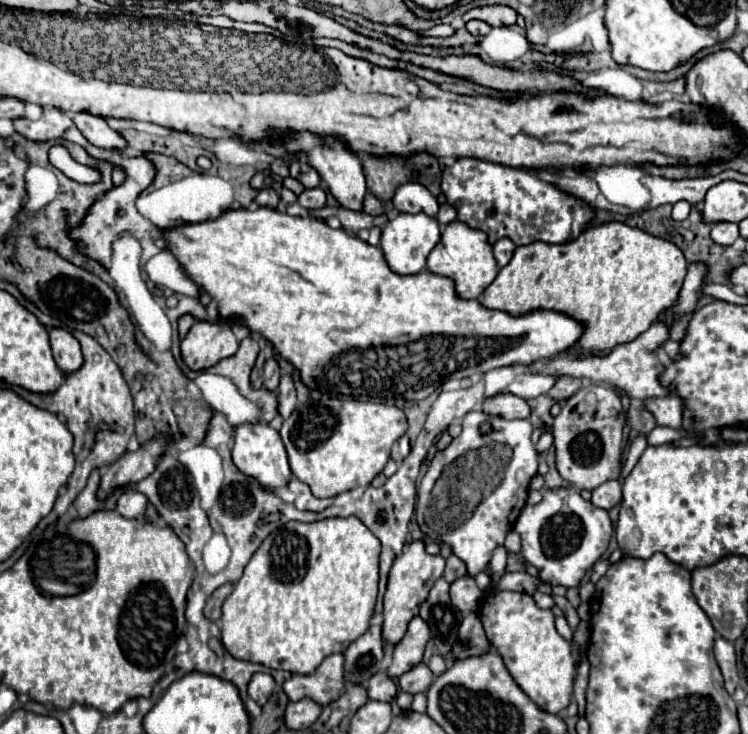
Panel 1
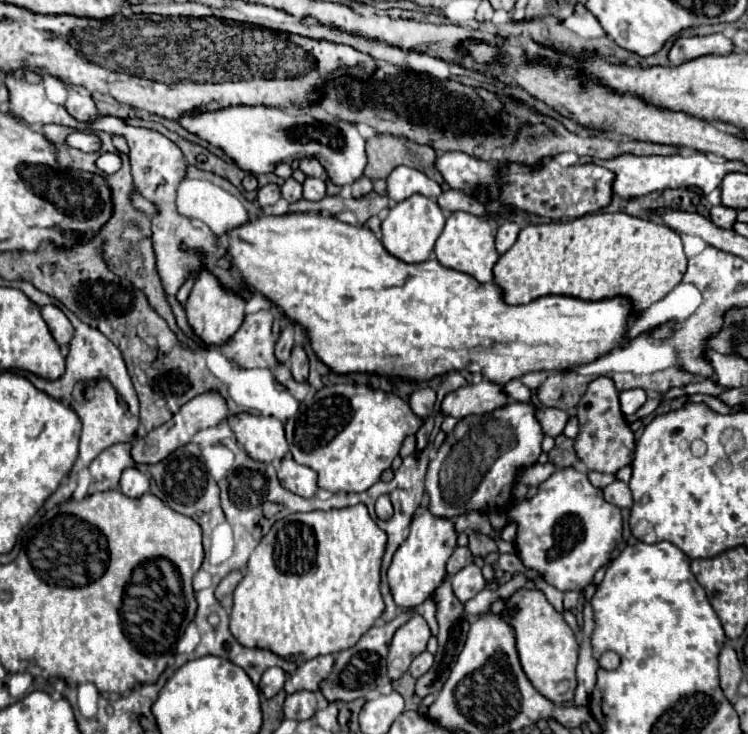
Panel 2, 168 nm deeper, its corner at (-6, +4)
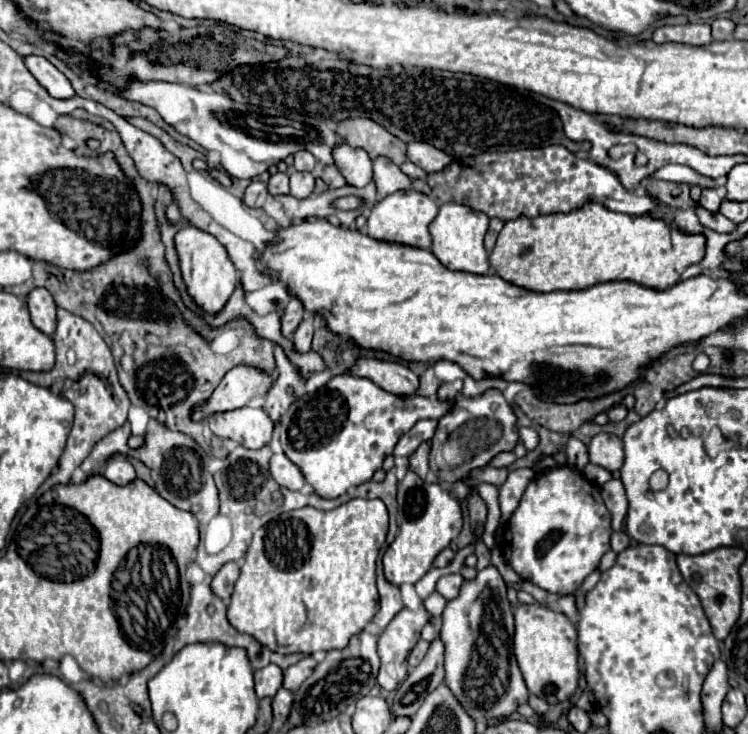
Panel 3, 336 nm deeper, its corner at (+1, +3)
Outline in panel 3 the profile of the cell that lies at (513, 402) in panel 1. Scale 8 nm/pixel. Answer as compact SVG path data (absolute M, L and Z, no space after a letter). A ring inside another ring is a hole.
M350 374L334 376L320 390L306 394L302 404L280 422L280 442L284 454L300 468L306 482L322 498L338 498L350 486L368 482L398 438L422 418L442 418L452 402L424 396L394 396L368 378Z

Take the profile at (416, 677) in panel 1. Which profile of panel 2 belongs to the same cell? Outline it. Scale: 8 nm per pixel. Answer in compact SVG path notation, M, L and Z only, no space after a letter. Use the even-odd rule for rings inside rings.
M423 651L419 657L413 659L413 663L411 663L411 667L409 667L409 673L411 673L415 679L419 679L419 677L423 677L423 675L431 669L431 665L433 665L433 655L431 655L429 651Z

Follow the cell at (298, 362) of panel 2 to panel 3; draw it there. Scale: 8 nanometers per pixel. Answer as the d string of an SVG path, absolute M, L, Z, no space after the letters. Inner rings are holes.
M314 314L306 320L302 320L296 334L294 334L294 346L296 346L298 352L308 352L310 350L312 332L314 332Z

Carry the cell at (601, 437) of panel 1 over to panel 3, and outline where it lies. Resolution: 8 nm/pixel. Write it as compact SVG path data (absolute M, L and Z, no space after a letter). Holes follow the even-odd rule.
M596 434L588 444L588 450L590 450L590 462L610 472L620 470L624 464L622 440L614 434Z

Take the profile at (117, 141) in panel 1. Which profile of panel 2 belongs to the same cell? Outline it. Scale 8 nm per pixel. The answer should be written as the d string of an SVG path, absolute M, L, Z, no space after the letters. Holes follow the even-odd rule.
M69 87L69 99L65 103L65 109L81 123L91 123L91 121L101 117L93 95L89 91L85 91L85 89Z

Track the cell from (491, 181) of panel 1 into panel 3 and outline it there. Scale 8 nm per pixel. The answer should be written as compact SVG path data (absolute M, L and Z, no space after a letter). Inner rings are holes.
M410 142L406 154L408 154L410 162L414 162L416 166L420 166L426 172L444 170L444 166L448 166L448 162L452 162L452 158L448 154L444 154L442 150L434 148L432 144L426 144L426 142Z

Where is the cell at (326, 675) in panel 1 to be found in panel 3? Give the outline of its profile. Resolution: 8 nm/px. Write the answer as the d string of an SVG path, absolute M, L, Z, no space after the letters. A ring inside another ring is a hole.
M306 656L300 662L296 662L290 668L286 668L284 670L284 688L290 690L290 692L296 692L300 688L300 684L312 674L316 664L318 662L312 656Z

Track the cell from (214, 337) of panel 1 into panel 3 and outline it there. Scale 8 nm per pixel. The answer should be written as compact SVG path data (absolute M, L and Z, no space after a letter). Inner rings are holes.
M186 226L176 234L176 250L180 256L182 276L188 288L188 294L206 310L206 312L220 312L224 308L224 302L232 296L232 290L236 288L236 282L240 280L240 274L236 266L232 264L226 248L210 234L196 226Z

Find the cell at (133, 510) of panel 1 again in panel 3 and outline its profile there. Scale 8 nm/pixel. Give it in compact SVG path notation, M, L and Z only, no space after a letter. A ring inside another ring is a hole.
M114 456L114 458L110 458L110 460L106 462L106 472L104 472L104 476L106 476L108 480L124 486L124 484L136 480L136 470L134 470L134 466L132 466L124 456Z

